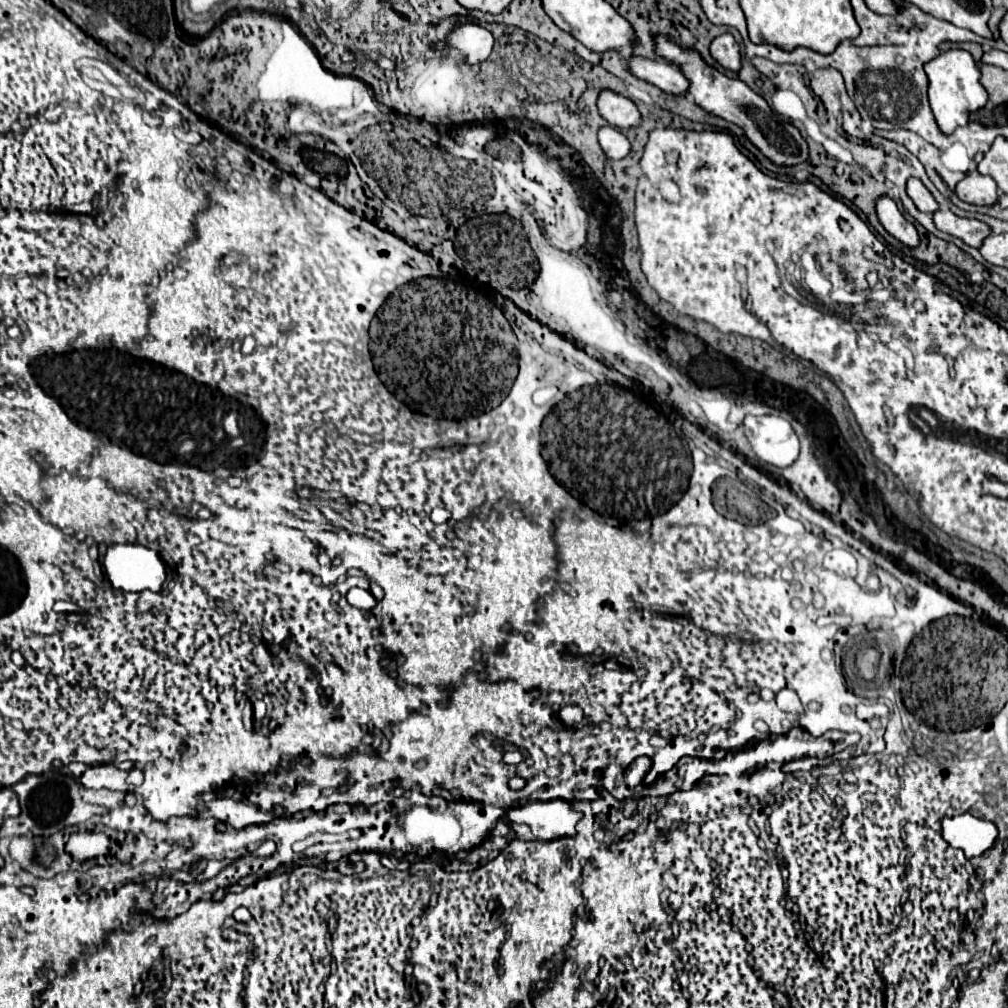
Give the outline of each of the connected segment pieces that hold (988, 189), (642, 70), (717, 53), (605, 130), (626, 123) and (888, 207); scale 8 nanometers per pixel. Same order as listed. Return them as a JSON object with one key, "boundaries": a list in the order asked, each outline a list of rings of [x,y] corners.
{"boundaries":[[[[979,171],[967,173],[955,187],[955,193],[961,201],[973,205],[993,205],[997,201],[997,185],[991,177],[981,175]]],[[[631,55],[627,69],[637,79],[653,83],[655,87],[669,91],[671,95],[685,95],[687,93],[689,81],[681,75],[681,71],[677,71],[675,67],[671,67],[667,63],[645,59],[645,57],[639,57],[639,55]]],[[[723,33],[719,37],[713,39],[711,43],[711,55],[725,67],[731,71],[739,71],[741,69],[741,53],[739,53],[739,45],[735,41],[735,37],[731,33]]],[[[601,127],[599,131],[599,145],[603,149],[603,153],[609,159],[623,159],[631,153],[631,143],[629,139],[615,127]]],[[[603,91],[599,95],[599,113],[603,119],[607,119],[609,125],[615,127],[635,127],[635,123],[641,121],[641,115],[633,101],[625,99],[623,95],[617,95],[613,91]]],[[[887,195],[877,197],[875,209],[877,209],[877,217],[879,217],[881,225],[887,229],[887,233],[891,233],[895,239],[905,243],[907,247],[917,247],[919,245],[917,229],[913,227],[913,223],[909,223],[901,215],[901,211],[897,209],[897,205],[891,197],[887,197]]]]}

